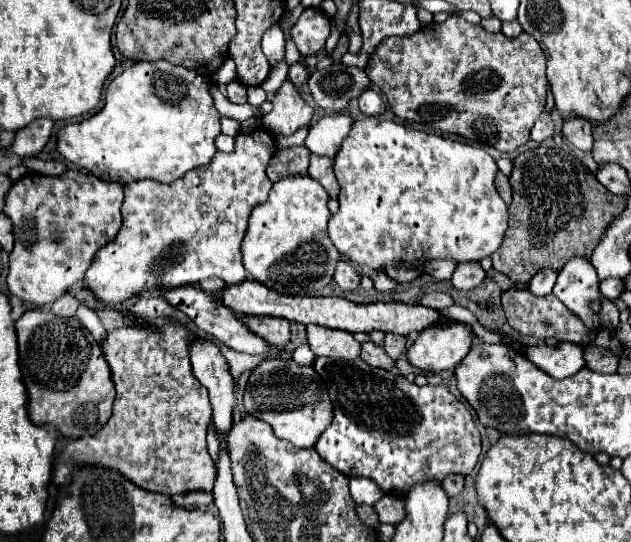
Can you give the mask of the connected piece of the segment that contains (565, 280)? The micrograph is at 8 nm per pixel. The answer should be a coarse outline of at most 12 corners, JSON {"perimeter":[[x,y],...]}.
{"perimeter":[[571,257],[553,287],[567,309],[599,327],[597,271],[587,257]]}

